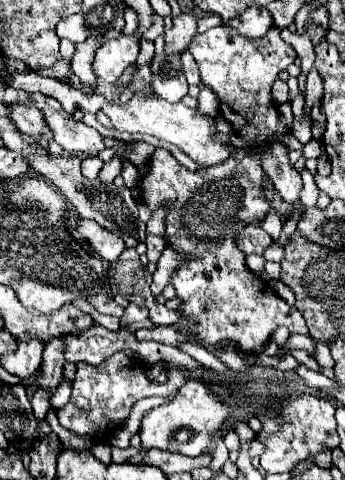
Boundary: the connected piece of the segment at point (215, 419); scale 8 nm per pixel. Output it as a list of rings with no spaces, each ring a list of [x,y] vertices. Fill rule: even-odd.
[[[190,379],[188,383],[182,385],[182,389],[178,391],[174,401],[148,411],[142,417],[140,431],[138,431],[140,441],[144,445],[142,453],[148,453],[150,449],[164,449],[164,451],[182,453],[182,455],[188,455],[188,457],[198,457],[198,455],[206,453],[212,437],[222,429],[222,421],[226,421],[226,417],[232,411],[228,405],[222,403],[222,399],[214,397],[206,389],[208,389],[208,383],[204,383],[202,379]],[[180,429],[188,431],[188,441],[184,441],[184,443],[174,439],[174,433],[180,431]]]

